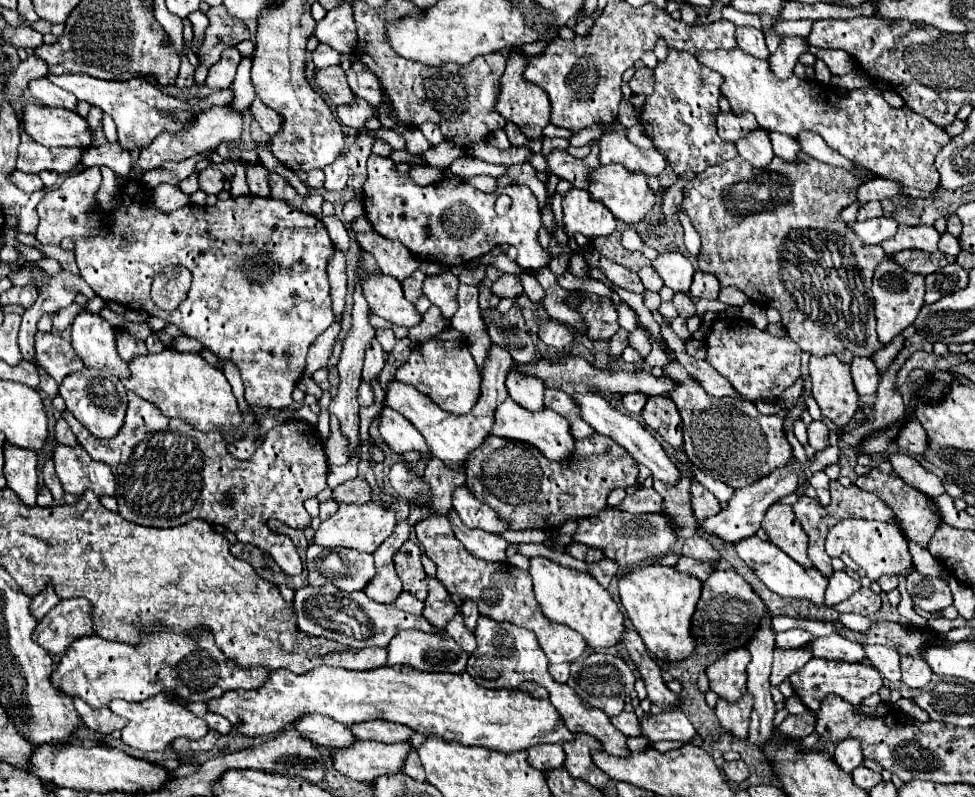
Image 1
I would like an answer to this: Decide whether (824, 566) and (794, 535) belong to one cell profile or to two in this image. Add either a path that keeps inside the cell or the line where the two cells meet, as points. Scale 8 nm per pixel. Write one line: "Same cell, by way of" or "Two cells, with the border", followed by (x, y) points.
Two cells, with the border (791, 506), (796, 518), (801, 522), (804, 532), (808, 535), (808, 556), (814, 563), (814, 567)

